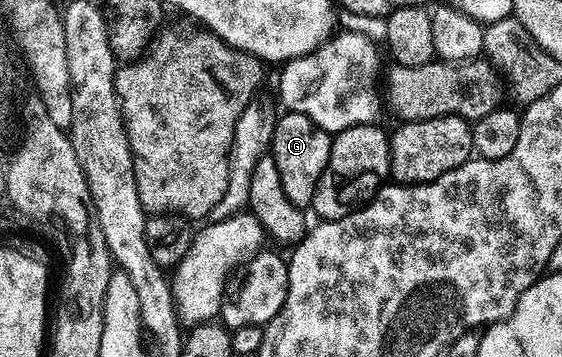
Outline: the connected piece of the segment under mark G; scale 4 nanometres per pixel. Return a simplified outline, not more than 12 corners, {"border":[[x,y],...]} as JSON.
{"border":[[277,116],[270,152],[286,199],[312,204],[333,134]]}

